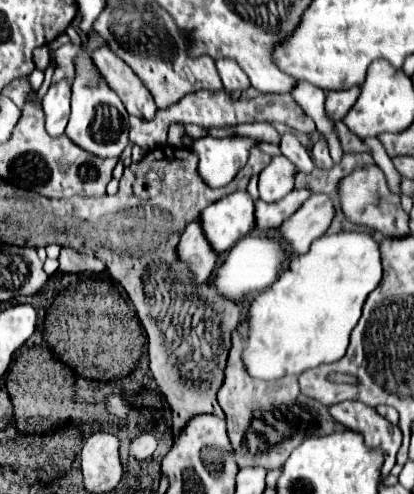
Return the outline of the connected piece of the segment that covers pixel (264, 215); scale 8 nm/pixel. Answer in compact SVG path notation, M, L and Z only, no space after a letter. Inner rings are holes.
M297 188L291 194L287 194L283 200L267 204L263 200L257 200L257 226L255 230L259 232L267 232L267 230L275 230L279 228L285 218L289 218L291 214L295 214L295 210L299 210L299 206L303 206L303 202L311 196L311 188Z

